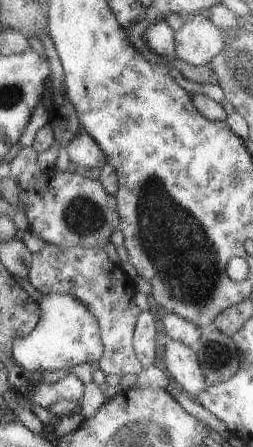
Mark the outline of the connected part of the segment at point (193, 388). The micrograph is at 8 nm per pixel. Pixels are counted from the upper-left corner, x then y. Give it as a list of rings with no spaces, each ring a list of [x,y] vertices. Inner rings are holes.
[[[170,340],[166,346],[167,373],[174,378],[183,390],[183,393],[195,399],[202,395],[210,386],[204,378],[204,372],[200,368],[198,356],[196,356],[196,347],[190,347],[183,343]]]

